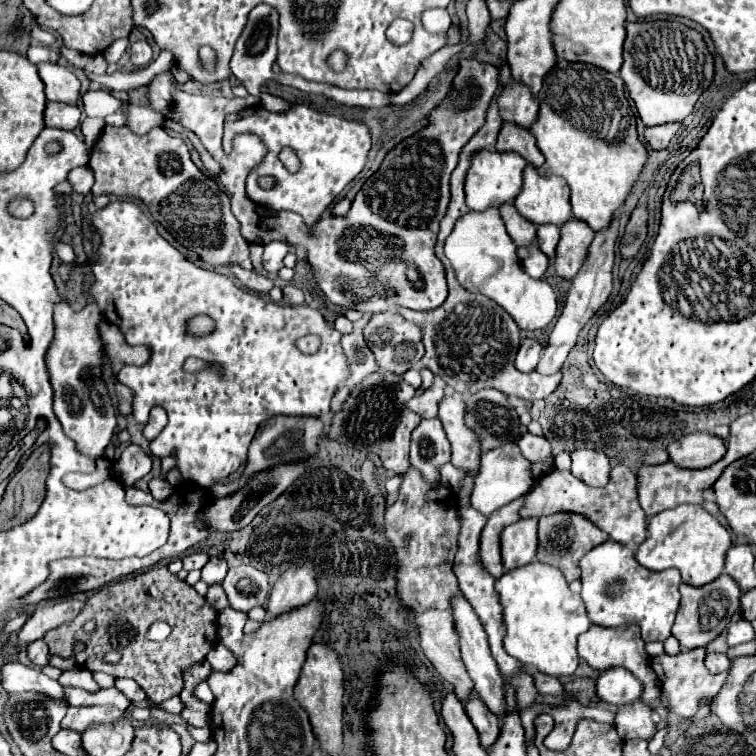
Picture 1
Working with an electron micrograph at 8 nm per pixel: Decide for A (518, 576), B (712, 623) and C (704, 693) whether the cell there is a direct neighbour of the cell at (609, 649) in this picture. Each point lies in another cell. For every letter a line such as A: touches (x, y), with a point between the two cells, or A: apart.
A: touches (577, 640)
B: apart
C: touches (656, 675)

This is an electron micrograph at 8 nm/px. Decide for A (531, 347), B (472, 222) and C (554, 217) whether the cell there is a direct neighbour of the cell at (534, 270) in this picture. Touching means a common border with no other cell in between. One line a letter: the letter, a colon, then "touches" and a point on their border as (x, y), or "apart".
A: apart
B: touches (523, 269)
C: apart

